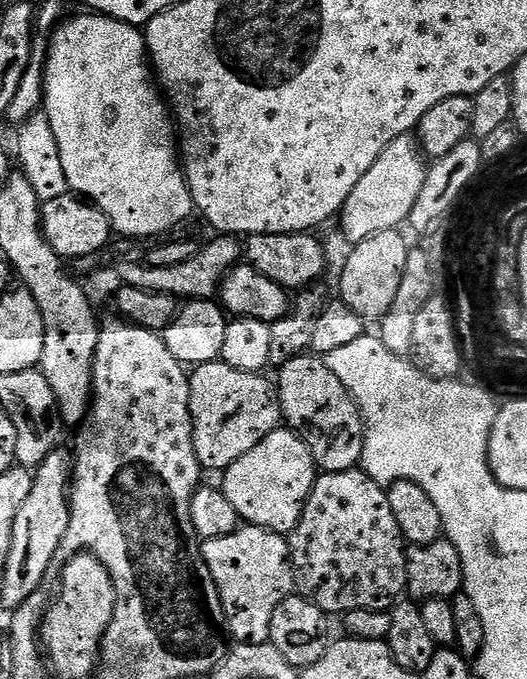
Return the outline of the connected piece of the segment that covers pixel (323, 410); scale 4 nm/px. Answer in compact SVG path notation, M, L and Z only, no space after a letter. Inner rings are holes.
M305 354L296 356L279 365L280 380L275 381L280 397L280 410L287 427L297 431L304 437L312 456L316 459L317 469L324 472L345 472L357 467L366 455L366 427L360 416L360 408L353 400L346 386L334 378L327 363L319 355Z

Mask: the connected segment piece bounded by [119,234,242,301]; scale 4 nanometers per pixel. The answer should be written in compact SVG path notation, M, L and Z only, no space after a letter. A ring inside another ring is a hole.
M220 234L209 244L200 244L196 253L186 262L178 266L154 266L149 268L147 263L124 264L120 268L121 285L138 290L150 290L158 294L166 294L173 298L190 300L210 300L220 291L220 283L224 281L224 275L238 263L242 256L242 244L235 235Z

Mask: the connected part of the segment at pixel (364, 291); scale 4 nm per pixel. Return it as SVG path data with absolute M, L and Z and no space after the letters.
M391 228L374 234L351 249L348 261L340 272L339 299L344 301L354 314L364 317L365 321L376 322L390 310L394 298L398 298L398 286L402 286L402 270L406 267L406 254L410 247L404 241L403 231Z

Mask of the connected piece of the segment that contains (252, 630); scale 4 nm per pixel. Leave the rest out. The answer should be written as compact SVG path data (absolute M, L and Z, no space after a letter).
M241 526L234 534L203 541L200 552L222 598L227 635L236 644L269 643L274 610L294 592L287 539L281 533L265 528Z

